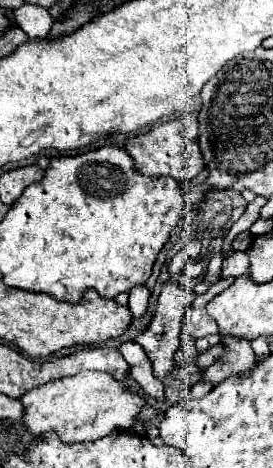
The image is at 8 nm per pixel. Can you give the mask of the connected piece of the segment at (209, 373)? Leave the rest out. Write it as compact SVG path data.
M220 336L220 344L224 344L224 354L204 370L204 380L210 380L214 386L226 380L230 374L240 374L250 370L256 364L256 356L250 348L250 342L244 338Z

